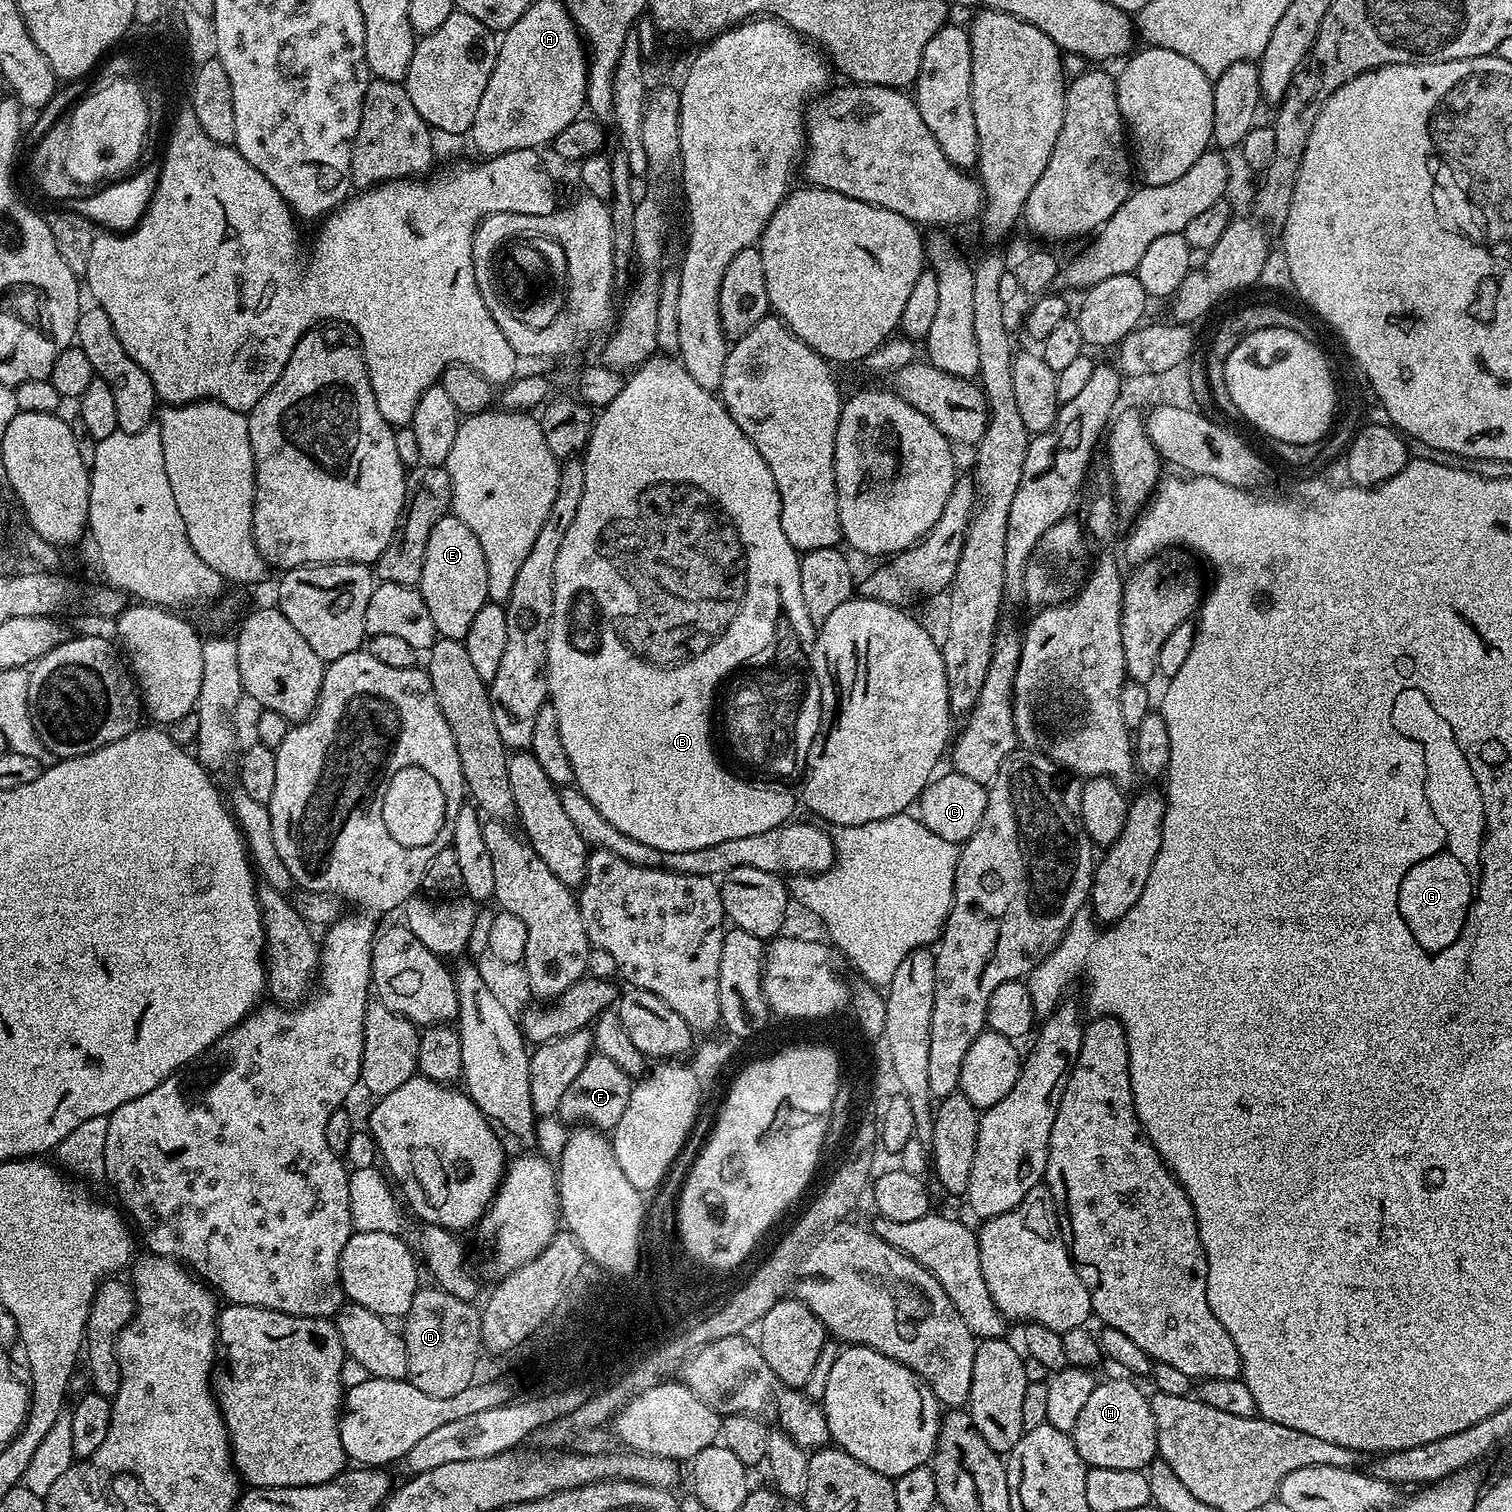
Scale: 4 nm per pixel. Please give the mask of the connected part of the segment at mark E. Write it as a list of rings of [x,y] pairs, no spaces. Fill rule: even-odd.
[[[444,516],[434,525],[434,530],[430,530],[430,538],[426,541],[426,558],[422,561],[422,578],[418,587],[422,594],[422,602],[426,602],[426,610],[430,610],[437,637],[464,641],[470,630],[470,622],[474,622],[478,610],[482,610],[482,606],[489,603],[489,598],[486,586],[486,554],[482,554],[482,545],[478,543],[478,538],[474,538],[470,526],[466,526],[466,522],[462,522],[457,516]]]

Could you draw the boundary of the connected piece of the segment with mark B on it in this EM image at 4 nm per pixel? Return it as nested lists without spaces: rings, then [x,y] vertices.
[[[657,355],[656,364],[645,362],[639,365],[638,372],[641,372],[640,380],[636,376],[627,377],[624,380],[622,390],[614,402],[610,402],[595,417],[592,425],[592,436],[588,439],[588,447],[582,453],[584,462],[584,473],[586,474],[586,490],[582,494],[582,506],[578,506],[578,514],[574,514],[574,522],[570,522],[570,530],[566,530],[566,538],[562,538],[562,547],[558,550],[558,559],[554,561],[554,606],[552,607],[552,617],[548,627],[548,700],[554,706],[554,711],[558,713],[558,734],[562,734],[562,747],[566,750],[566,755],[570,757],[570,766],[574,766],[574,784],[580,789],[586,799],[592,803],[622,834],[630,834],[630,838],[638,842],[646,842],[646,846],[654,846],[654,850],[663,852],[681,852],[682,850],[703,850],[705,846],[715,846],[718,842],[726,842],[730,838],[747,838],[750,834],[766,834],[766,830],[774,830],[780,824],[787,824],[793,819],[792,811],[798,808],[798,801],[795,800],[789,792],[778,786],[766,786],[765,784],[747,784],[736,779],[736,775],[725,771],[714,758],[712,748],[708,744],[708,696],[712,696],[712,684],[720,680],[720,672],[727,672],[736,664],[736,660],[744,660],[758,650],[758,634],[754,638],[752,646],[752,612],[762,612],[764,606],[770,606],[770,600],[778,602],[778,596],[782,598],[782,606],[788,611],[793,623],[797,624],[799,632],[807,637],[811,637],[814,632],[814,625],[810,614],[806,614],[806,602],[802,602],[802,582],[800,581],[800,556],[796,548],[786,538],[786,530],[782,530],[782,518],[780,517],[780,495],[778,486],[774,482],[774,474],[770,474],[770,466],[758,454],[754,442],[742,434],[738,422],[728,413],[728,407],[724,405],[723,400],[711,388],[703,388],[697,384],[691,383],[686,374],[683,364],[679,359],[671,355]]]

